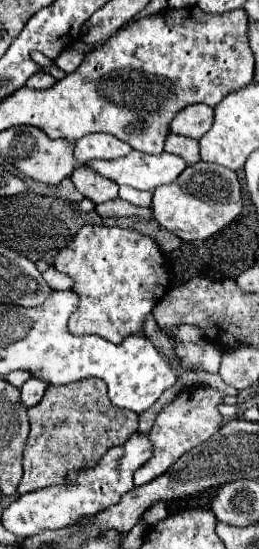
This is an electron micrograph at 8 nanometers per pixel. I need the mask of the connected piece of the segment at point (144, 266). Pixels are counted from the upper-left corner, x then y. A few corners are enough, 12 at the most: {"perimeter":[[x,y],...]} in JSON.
{"perimeter":[[82,227],[54,267],[72,335],[112,343],[166,295],[166,257],[130,229]]}

